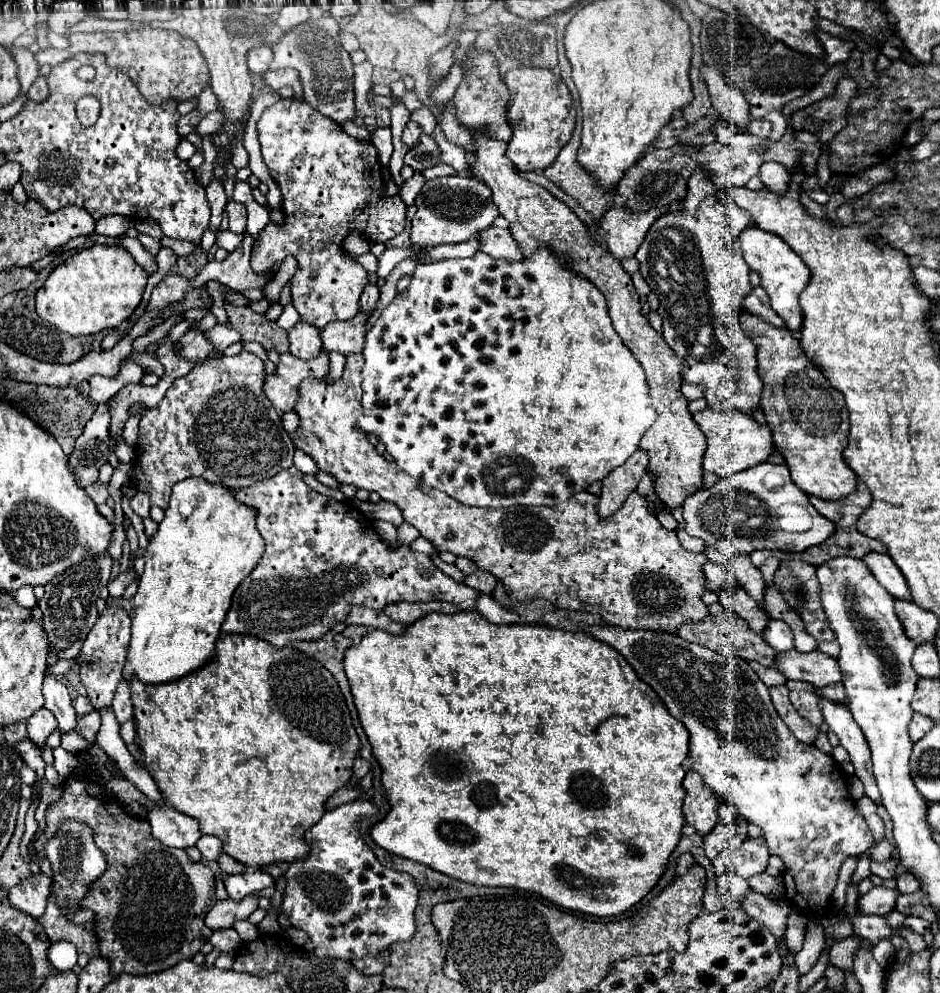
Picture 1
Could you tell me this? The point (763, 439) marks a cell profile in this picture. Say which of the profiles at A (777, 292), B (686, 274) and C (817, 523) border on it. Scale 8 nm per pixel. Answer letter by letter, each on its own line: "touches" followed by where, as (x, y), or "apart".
A: apart
B: touches (729, 410)
C: touches (743, 470)

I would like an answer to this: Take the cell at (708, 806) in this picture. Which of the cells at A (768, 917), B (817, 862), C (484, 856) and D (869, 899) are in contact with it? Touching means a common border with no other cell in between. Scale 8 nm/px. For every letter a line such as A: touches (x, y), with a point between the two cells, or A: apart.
A: apart
B: touches (703, 781)
C: touches (684, 796)
D: apart

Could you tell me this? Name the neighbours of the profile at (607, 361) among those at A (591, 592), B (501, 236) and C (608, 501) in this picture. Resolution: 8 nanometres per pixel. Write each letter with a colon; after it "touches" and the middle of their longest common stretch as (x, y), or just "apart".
A: touches (477, 506)
B: touches (500, 258)
C: touches (619, 465)

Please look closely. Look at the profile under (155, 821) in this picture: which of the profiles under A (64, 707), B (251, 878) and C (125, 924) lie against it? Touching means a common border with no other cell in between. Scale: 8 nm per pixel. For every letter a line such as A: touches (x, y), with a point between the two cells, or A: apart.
A: apart
B: apart
C: touches (159, 840)

